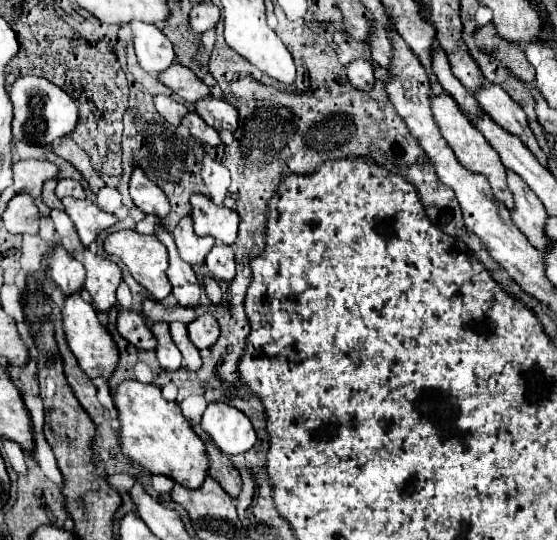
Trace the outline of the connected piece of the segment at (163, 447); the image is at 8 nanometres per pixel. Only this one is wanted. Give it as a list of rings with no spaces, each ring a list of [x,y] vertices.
[[[122,381],[114,395],[118,411],[118,447],[124,457],[152,475],[166,475],[176,483],[196,489],[206,479],[206,447],[202,439],[192,431],[188,419],[182,415],[178,403],[166,401],[156,385],[144,385],[140,381]]]

